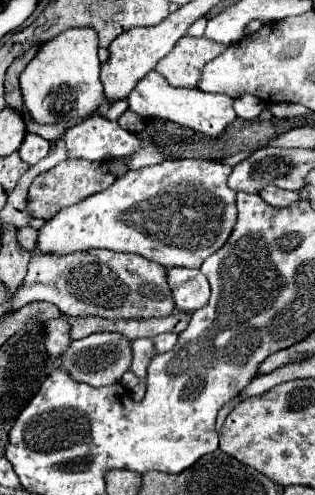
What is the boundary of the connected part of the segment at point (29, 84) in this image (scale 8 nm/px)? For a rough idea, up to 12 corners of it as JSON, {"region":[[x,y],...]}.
{"region":[[94,28],[44,42],[20,74],[40,124],[104,106]]}

